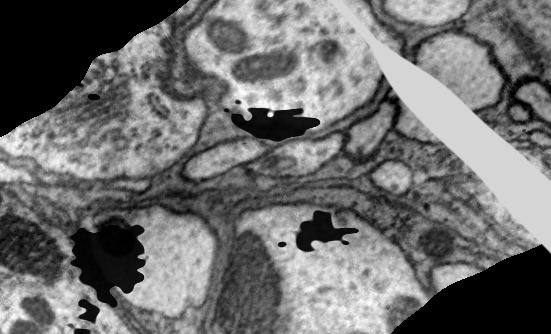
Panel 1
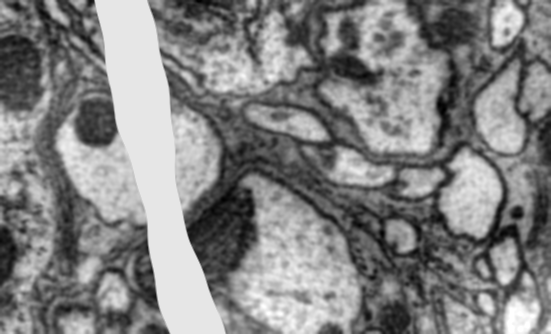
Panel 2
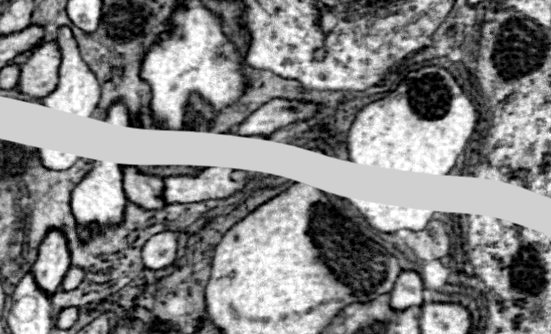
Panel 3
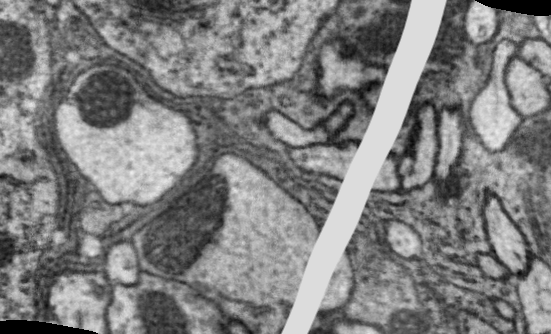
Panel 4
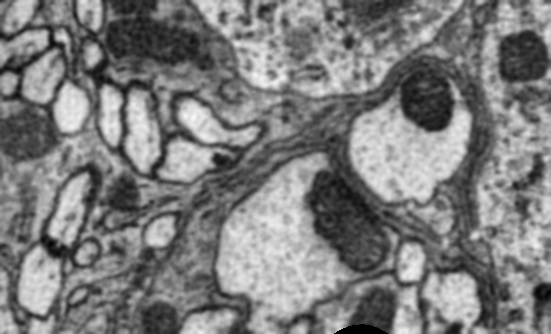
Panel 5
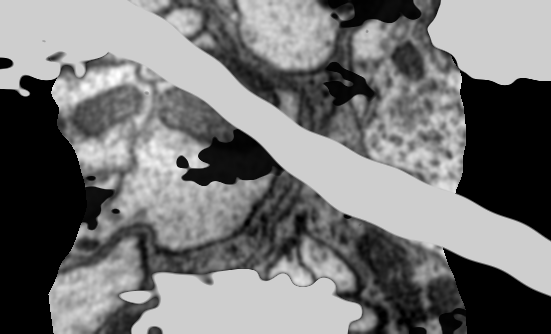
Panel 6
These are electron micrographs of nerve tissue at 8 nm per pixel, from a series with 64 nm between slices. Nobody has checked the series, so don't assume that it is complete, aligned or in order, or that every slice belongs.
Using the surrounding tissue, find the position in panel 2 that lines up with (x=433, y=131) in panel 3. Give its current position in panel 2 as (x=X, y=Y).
(x=95, y=154)

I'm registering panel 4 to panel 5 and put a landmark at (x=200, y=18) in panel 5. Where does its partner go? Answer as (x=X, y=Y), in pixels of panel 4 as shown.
(x=338, y=14)

